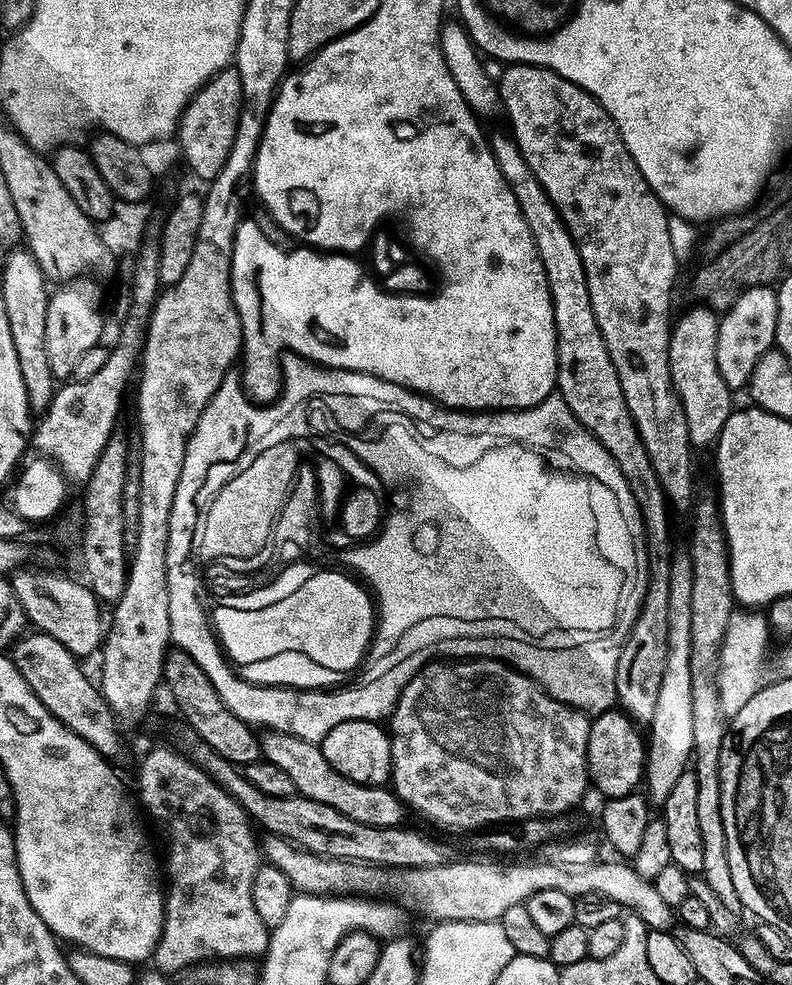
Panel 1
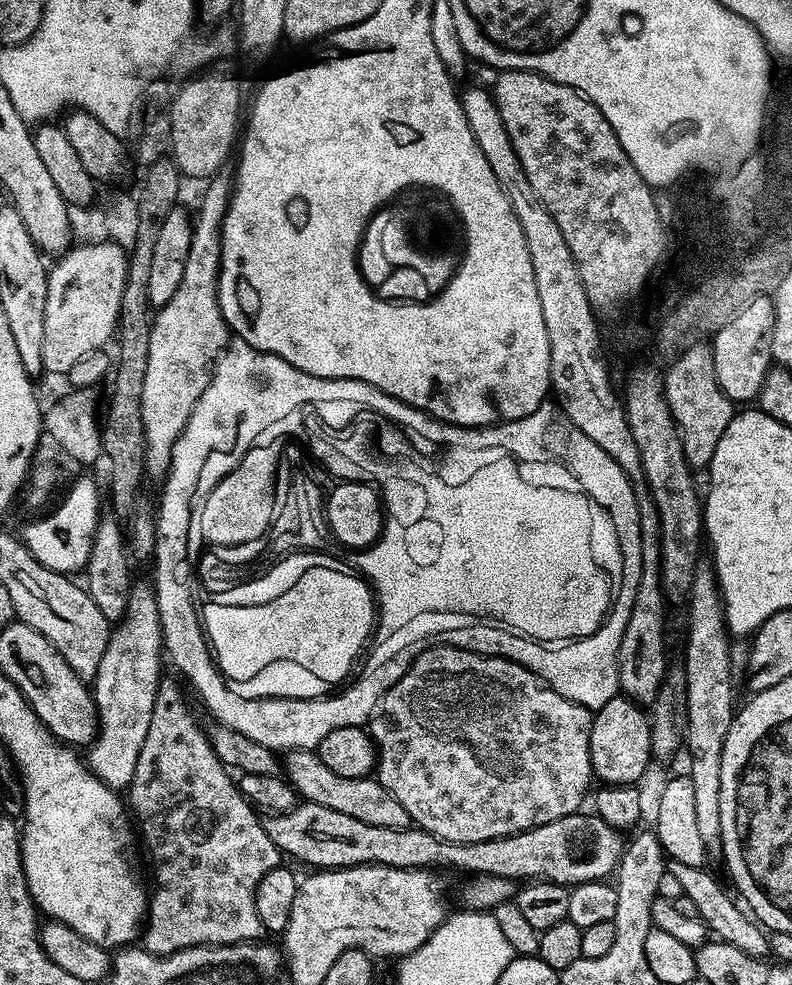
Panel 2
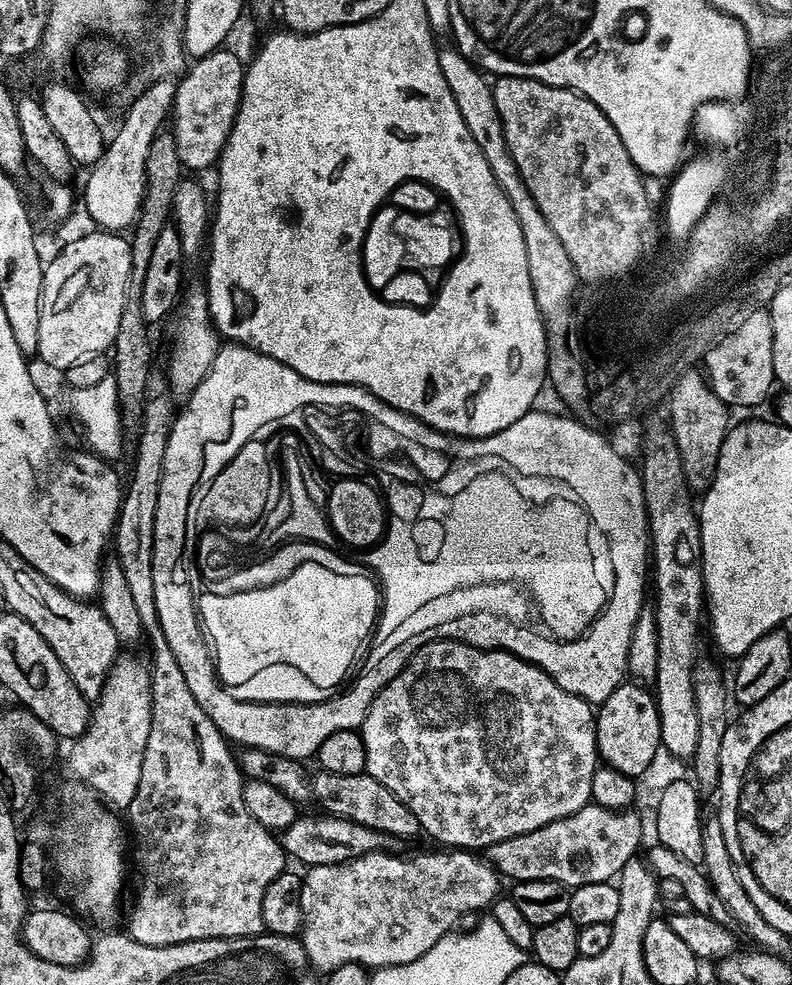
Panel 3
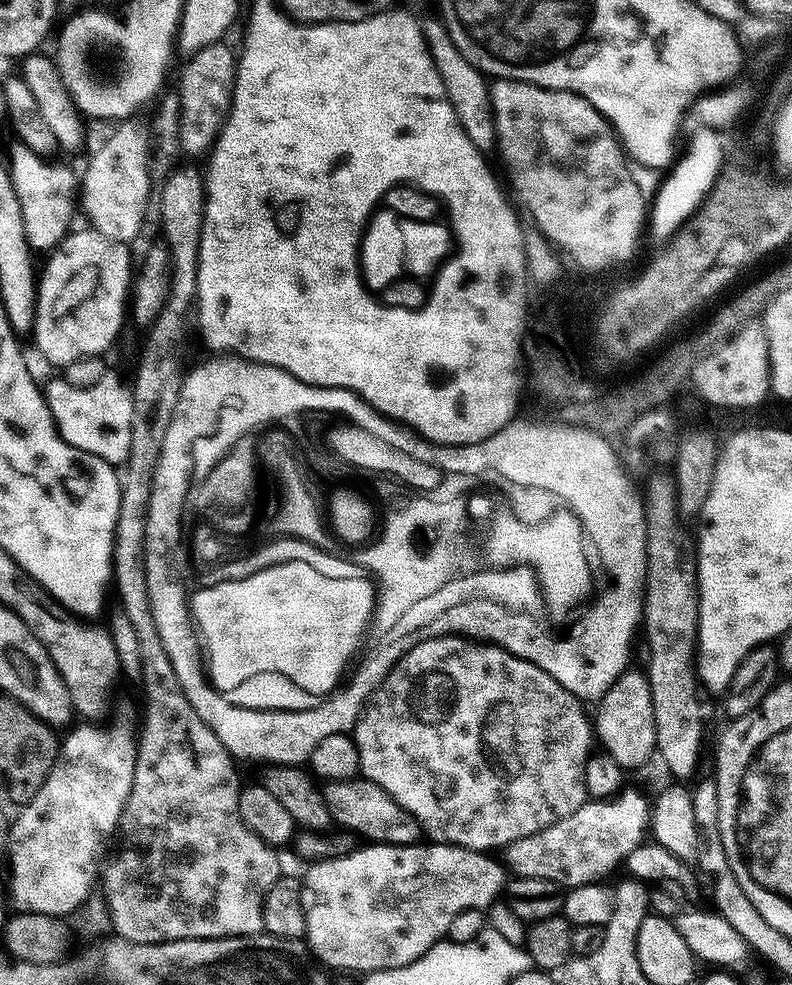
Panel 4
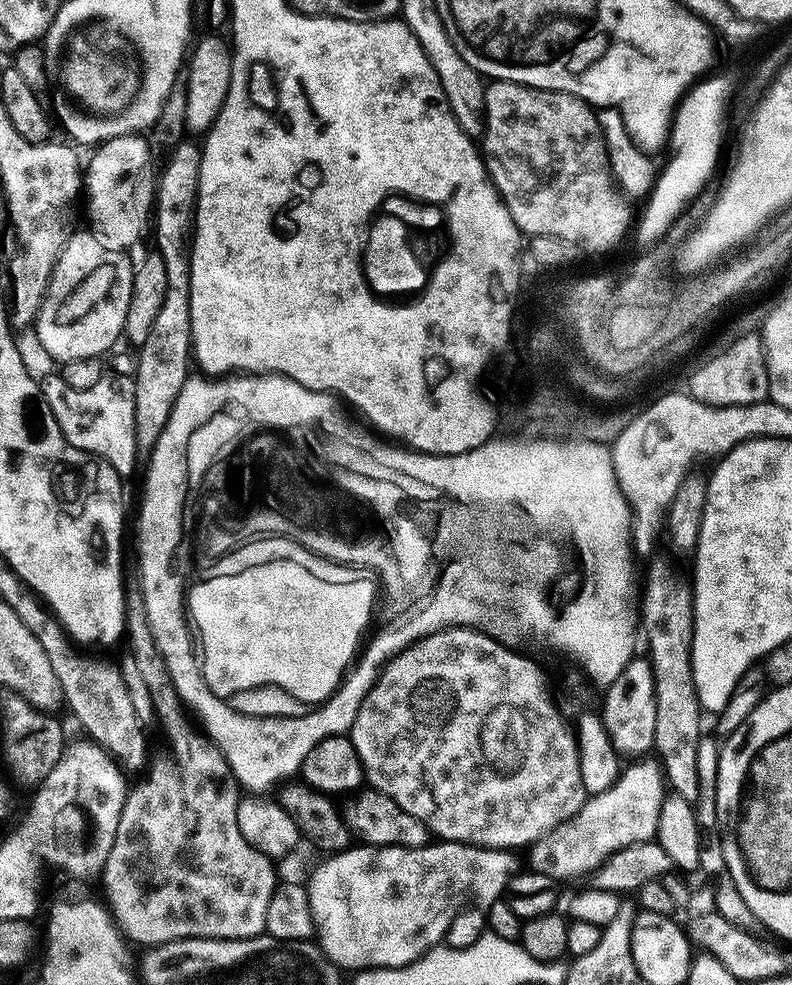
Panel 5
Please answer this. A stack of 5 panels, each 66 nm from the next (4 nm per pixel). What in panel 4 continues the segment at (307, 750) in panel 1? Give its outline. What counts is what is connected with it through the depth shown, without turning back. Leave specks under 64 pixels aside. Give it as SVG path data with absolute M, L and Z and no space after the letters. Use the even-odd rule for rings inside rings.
M363 778L333 781L325 783L322 791L333 821L357 837L365 836L365 841L377 844L415 844L421 839L422 829L414 814L402 810L402 806L398 806L398 802L394 802L394 798L390 798L390 794L386 794L386 790L374 782Z

